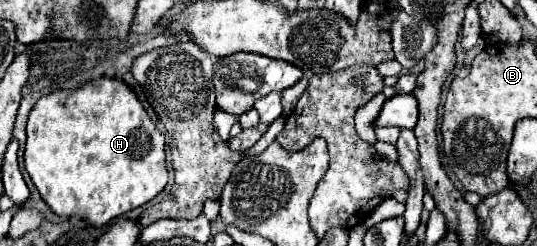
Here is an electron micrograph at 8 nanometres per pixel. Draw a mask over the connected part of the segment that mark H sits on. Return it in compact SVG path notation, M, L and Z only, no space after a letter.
M100 76L76 90L58 90L42 96L28 116L26 126L26 170L42 200L58 216L82 216L92 226L106 226L114 218L130 212L166 188L168 168L164 136L140 104L138 96L122 80Z

